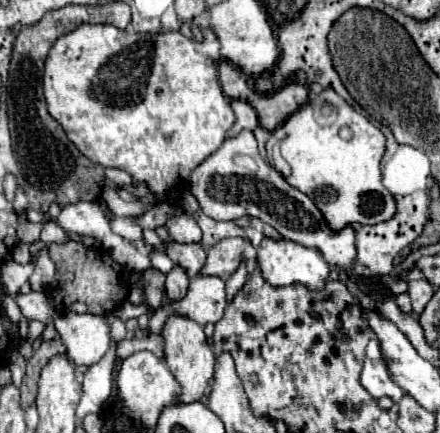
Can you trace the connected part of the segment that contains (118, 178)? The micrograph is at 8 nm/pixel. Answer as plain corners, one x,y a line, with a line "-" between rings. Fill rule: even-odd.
106,169
106,177
118,187
130,187
132,185
132,177
122,169

